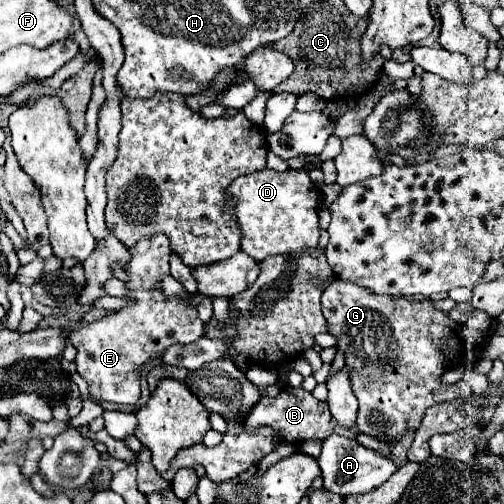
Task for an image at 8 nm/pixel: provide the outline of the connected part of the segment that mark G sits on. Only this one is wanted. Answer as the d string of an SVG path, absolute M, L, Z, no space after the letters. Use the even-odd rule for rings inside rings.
M334 278L332 284L322 292L322 314L328 324L328 334L336 338L336 348L344 354L350 386L360 404L360 434L368 434L384 442L398 442L408 430L416 430L420 426L426 408L472 394L470 384L464 380L456 384L442 384L442 374L462 362L464 366L476 364L486 346L488 334L474 330L468 324L454 322L446 312L434 308L432 300L410 302L402 296L380 296L372 290L356 286L354 282Z

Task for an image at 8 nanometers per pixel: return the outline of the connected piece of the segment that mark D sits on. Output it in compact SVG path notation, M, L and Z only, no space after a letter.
M260 170L254 174L244 174L226 188L226 194L230 198L236 224L242 232L240 250L256 262L262 262L274 254L310 252L318 244L320 188L310 182L308 172Z

